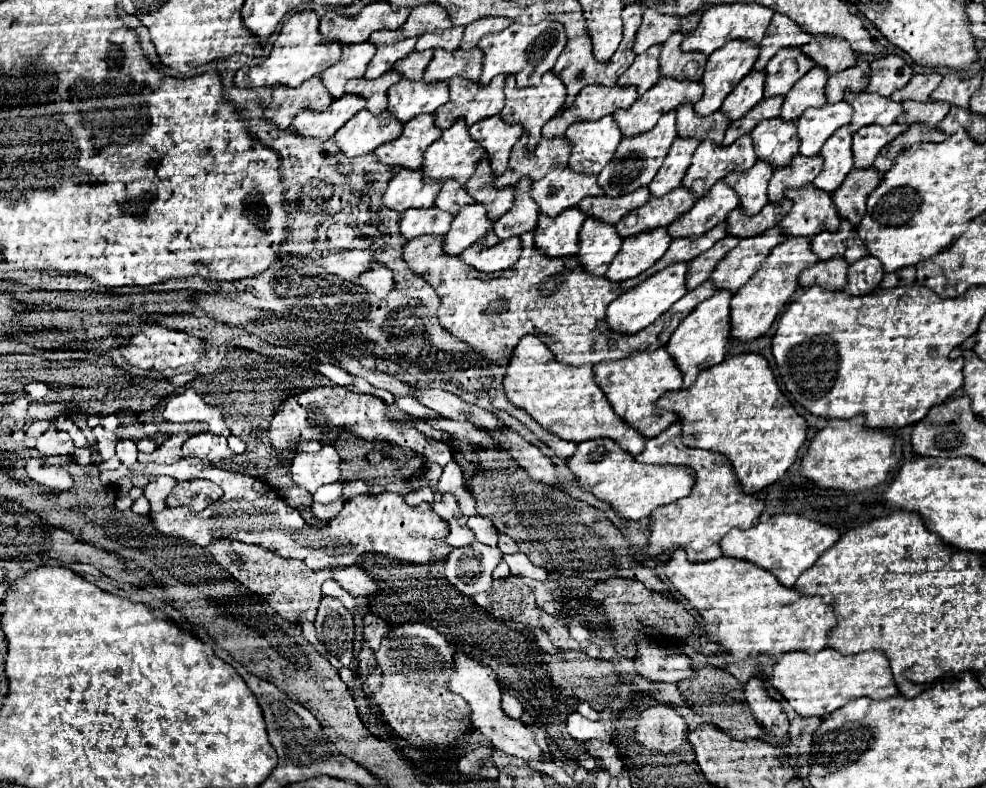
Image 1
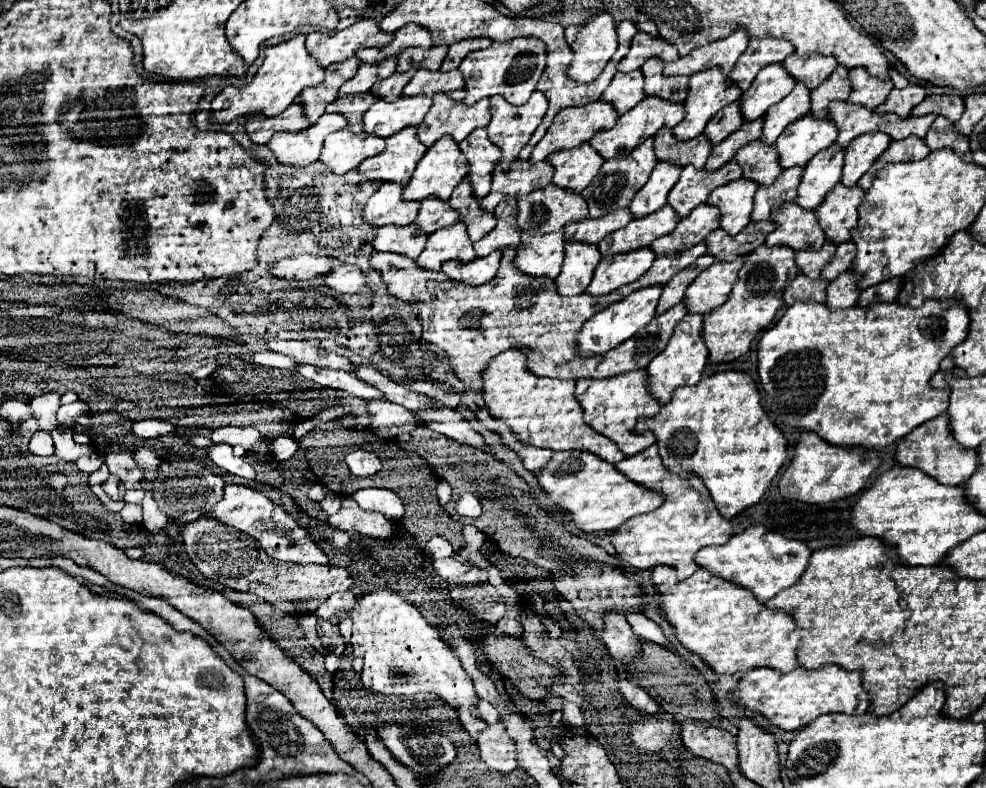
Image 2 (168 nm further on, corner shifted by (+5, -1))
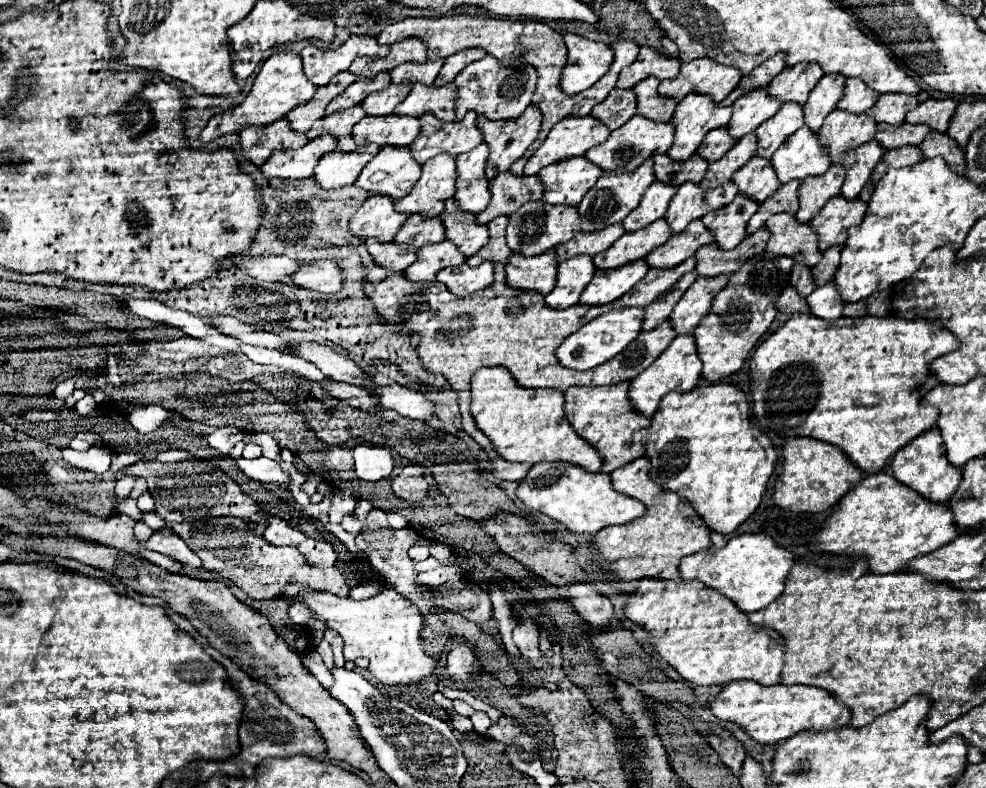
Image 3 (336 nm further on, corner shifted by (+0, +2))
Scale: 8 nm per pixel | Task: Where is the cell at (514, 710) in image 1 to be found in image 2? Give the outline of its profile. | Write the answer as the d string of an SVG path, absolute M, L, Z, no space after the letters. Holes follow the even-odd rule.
M481 701L479 703L479 711L477 711L477 717L479 719L483 719L485 723L499 723L501 721L501 715L499 715L499 711L491 705L491 703L487 703L487 701Z

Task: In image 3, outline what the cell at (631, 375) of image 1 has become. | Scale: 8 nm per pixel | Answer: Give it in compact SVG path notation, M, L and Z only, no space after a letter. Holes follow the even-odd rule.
M616 384L616 386L594 386L594 388L570 388L564 392L564 414L570 426L582 436L590 446L594 446L604 464L600 472L612 474L616 468L626 466L628 462L642 456L642 444L632 440L632 434L636 430L648 428L650 420L642 414L638 414L630 400L628 400L628 384Z

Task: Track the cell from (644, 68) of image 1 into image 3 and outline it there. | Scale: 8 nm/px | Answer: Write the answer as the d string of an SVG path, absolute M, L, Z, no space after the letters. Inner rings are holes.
M614 88L610 92L610 96L602 104L594 106L592 114L602 124L606 124L608 130L618 130L622 124L626 124L626 120L630 120L636 114L634 92L632 90Z

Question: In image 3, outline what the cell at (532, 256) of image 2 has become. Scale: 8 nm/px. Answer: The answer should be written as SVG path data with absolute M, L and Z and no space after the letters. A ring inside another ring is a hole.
M554 252L550 256L518 256L512 254L506 264L506 286L516 290L534 290L546 296L556 284L556 270Z

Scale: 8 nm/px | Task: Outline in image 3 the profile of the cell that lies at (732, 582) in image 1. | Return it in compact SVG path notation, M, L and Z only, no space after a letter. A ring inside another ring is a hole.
M640 580L634 594L624 606L624 618L652 634L650 646L682 676L682 680L698 686L724 686L732 680L754 680L758 684L778 684L784 664L782 638L770 628L756 628L748 624L748 614L738 612L720 592L702 588L698 582L672 582L672 580Z

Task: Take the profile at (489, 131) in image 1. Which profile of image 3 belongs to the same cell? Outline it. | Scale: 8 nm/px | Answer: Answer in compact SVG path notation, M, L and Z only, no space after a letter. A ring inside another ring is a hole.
M486 144L456 158L456 206L468 214L480 214L490 202L490 188L482 168L486 168Z

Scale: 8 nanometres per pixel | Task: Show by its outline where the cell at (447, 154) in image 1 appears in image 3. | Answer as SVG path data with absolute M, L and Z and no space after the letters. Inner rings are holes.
M436 156L422 164L422 176L408 196L394 202L400 214L420 214L434 218L442 212L444 202L454 196L454 160L450 156Z

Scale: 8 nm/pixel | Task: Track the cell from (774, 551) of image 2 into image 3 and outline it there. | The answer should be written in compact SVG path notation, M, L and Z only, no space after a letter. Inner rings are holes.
M738 534L724 548L708 548L680 560L682 582L698 580L708 588L718 590L736 604L738 610L750 614L772 604L784 590L784 580L794 566L794 556L774 544L766 534Z

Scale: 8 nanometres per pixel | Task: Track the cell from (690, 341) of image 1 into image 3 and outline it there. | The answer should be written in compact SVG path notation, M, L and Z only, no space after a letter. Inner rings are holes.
M676 336L674 342L658 356L658 360L646 368L646 372L640 372L628 388L628 398L632 402L632 408L640 412L642 416L650 418L654 416L654 408L658 408L658 400L666 396L666 392L690 392L696 386L696 380L700 378L702 362L698 360L696 348L694 348L694 336Z

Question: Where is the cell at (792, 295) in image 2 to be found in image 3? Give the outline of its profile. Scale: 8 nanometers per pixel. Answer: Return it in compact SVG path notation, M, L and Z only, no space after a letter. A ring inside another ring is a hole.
M792 286L784 288L784 292L780 294L780 298L776 300L774 306L778 312L784 312L784 314L794 314L794 312L806 314L806 312L810 312L806 300L802 296L798 296L798 292Z

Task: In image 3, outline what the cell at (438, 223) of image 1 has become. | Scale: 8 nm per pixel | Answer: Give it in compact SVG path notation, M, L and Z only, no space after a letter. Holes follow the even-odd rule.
M366 240L364 242L372 260L382 266L388 268L390 272L402 272L406 270L412 262L414 262L414 248L402 248L402 244L378 244L376 240Z

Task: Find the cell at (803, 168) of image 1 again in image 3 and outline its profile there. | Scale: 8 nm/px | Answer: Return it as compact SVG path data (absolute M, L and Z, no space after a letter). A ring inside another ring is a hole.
M792 180L790 184L782 184L772 196L770 200L762 202L758 212L750 218L750 222L746 224L746 234L754 234L756 230L764 228L764 222L772 216L772 214L780 214L780 212L788 212L788 214L796 214L798 212L798 180Z

